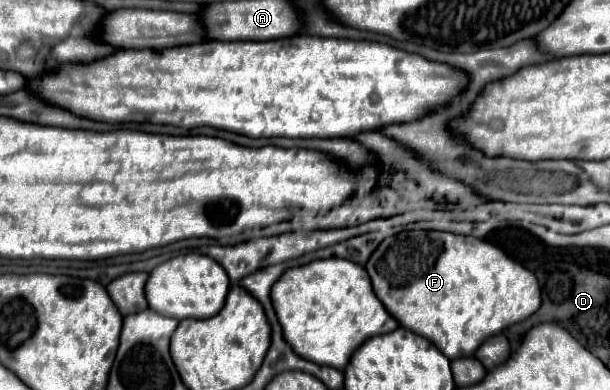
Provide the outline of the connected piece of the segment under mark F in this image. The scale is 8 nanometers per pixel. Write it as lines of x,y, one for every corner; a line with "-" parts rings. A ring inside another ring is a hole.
405,230
385,238
365,270
375,296
399,326
431,340
449,360
473,356
487,336
525,320
541,306
535,274
475,236

